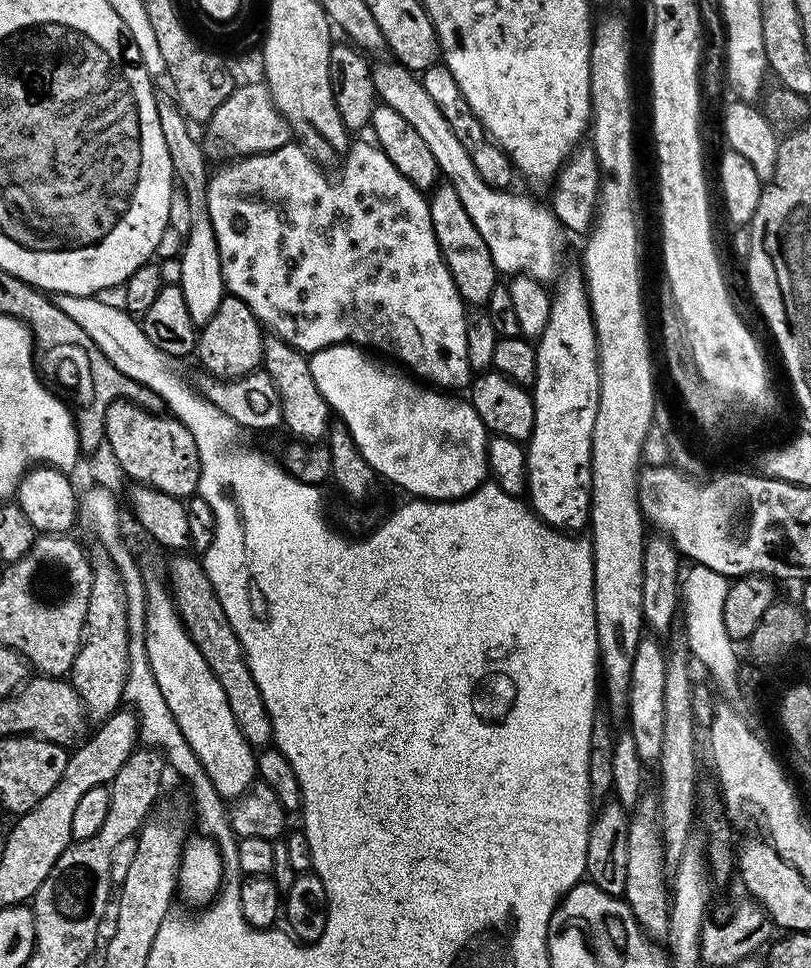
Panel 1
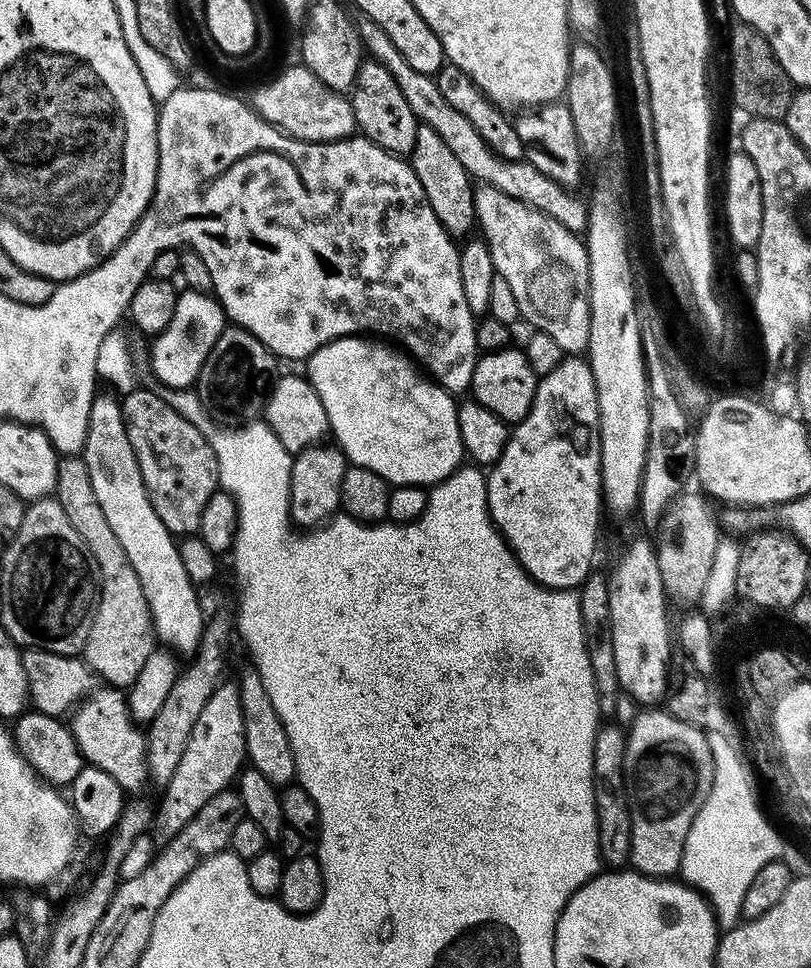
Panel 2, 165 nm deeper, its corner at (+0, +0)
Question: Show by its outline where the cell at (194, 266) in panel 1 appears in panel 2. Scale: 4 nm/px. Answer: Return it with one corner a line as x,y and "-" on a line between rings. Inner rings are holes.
192,289
181,291
176,298
170,324
157,335
151,344
150,362
155,376
170,390
189,389
199,376
214,343
224,333
228,319
216,297

